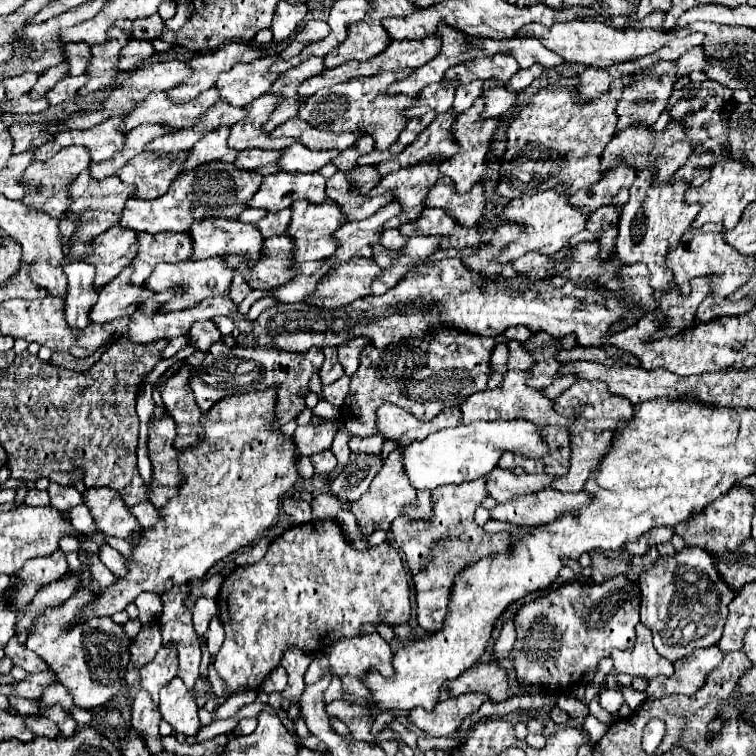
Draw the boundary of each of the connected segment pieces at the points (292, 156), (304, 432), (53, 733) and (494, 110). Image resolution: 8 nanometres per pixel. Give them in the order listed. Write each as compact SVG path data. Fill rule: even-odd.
M293 142L291 146L281 150L281 156L277 158L279 170L285 172L317 172L323 164L331 162L337 156L337 150L309 150L301 146L299 142Z
M325 420L321 426L305 426L305 428L295 428L293 432L293 442L297 446L297 452L301 456L313 456L331 446L333 436L337 434L337 424L335 420Z
M39 716L39 718L25 718L25 724L37 734L37 736L47 736L47 738L57 738L61 732L57 728L55 722L51 722L49 718L45 716Z
M493 80L489 82L489 86L485 86L485 82L483 82L481 96L485 98L485 106L483 106L481 118L497 118L497 116L501 116L517 98L505 86L497 86Z

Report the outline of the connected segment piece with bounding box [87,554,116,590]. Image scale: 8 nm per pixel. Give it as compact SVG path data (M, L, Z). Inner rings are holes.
M97 554L89 556L87 568L90 570L93 580L101 590L109 587L116 580L115 575L103 565Z

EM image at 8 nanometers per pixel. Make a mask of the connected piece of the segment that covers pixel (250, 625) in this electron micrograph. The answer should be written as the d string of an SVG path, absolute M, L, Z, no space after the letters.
M311 520L283 532L269 544L267 554L259 562L235 568L225 578L217 606L225 628L225 642L213 666L227 682L225 698L237 690L259 690L269 672L281 664L283 652L291 646L319 656L337 640L357 636L363 624L407 624L411 616L409 582L397 550L393 546L373 546L359 552L351 548L335 520Z

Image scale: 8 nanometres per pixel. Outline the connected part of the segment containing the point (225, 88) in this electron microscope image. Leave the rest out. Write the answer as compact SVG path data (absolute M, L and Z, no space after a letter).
M287 50L279 52L271 58L259 58L249 64L235 64L229 72L223 72L217 78L217 90L221 100L229 102L231 106L245 106L251 100L265 94L279 74L271 74L271 64L279 58L287 56Z

